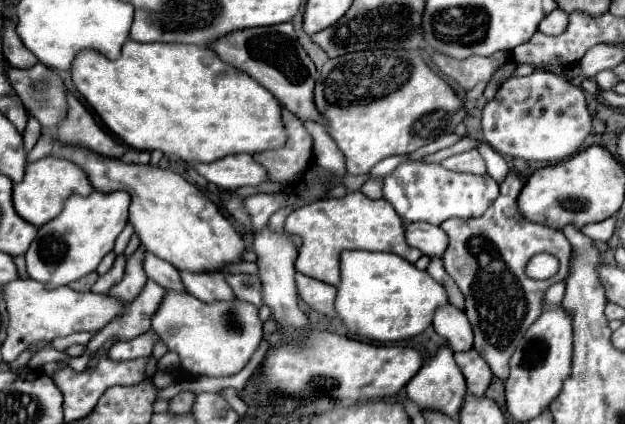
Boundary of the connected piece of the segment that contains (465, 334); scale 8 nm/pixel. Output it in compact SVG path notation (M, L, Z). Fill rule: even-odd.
M451 303L441 305L433 315L435 331L447 339L453 351L467 351L473 347L473 333L467 315Z

